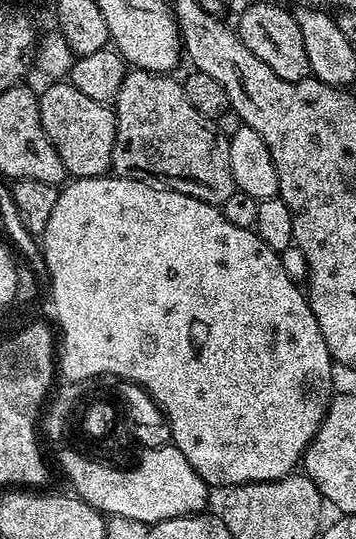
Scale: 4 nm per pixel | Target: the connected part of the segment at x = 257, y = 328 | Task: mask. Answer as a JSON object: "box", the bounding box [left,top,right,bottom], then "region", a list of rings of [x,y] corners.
{"box":[41,177,333,488],"region":[[[139,177],[72,178],[59,192],[57,205],[53,205],[53,213],[49,213],[49,225],[45,225],[41,243],[47,275],[51,278],[55,315],[63,330],[57,367],[64,380],[90,381],[98,375],[116,375],[116,380],[138,383],[146,389],[167,414],[171,443],[185,457],[185,461],[193,465],[208,488],[273,481],[292,474],[300,466],[333,398],[333,360],[325,345],[325,337],[321,337],[321,325],[317,325],[317,317],[313,317],[313,309],[307,303],[304,288],[293,282],[289,273],[285,273],[285,265],[281,265],[279,260],[280,252],[269,249],[269,245],[265,245],[265,241],[261,241],[252,228],[225,221],[222,210],[216,204]]]}

